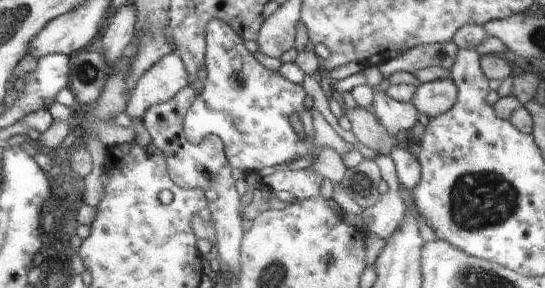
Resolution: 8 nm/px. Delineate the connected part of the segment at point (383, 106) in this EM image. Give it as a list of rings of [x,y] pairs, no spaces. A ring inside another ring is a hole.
[[[377,85],[373,89],[372,111],[378,121],[387,129],[388,133],[395,135],[400,131],[408,131],[418,121],[418,110],[412,102],[401,102],[392,99],[385,92],[384,85]]]

